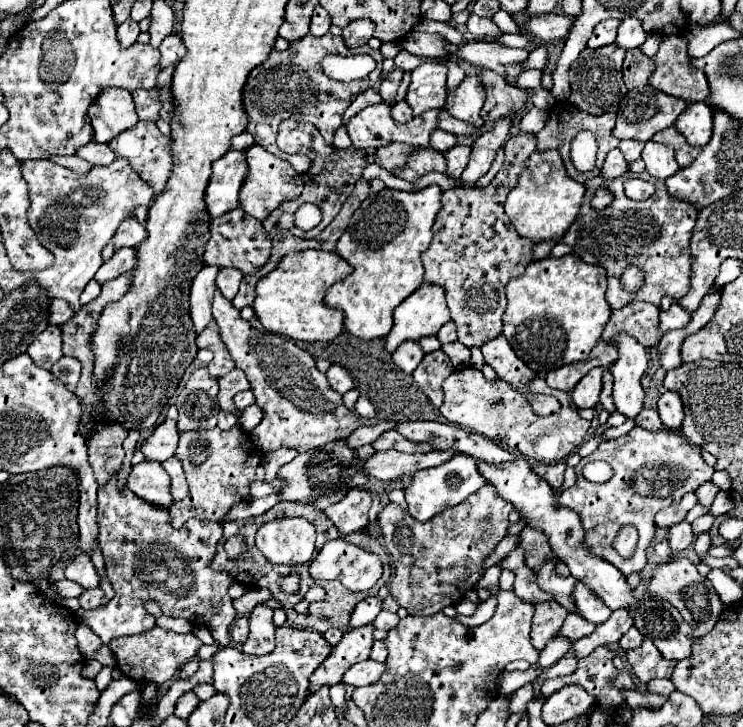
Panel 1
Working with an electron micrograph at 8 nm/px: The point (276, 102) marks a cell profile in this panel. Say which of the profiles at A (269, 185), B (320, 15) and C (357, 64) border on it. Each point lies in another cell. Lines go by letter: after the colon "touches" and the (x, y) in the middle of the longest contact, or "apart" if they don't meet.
A: touches (280, 157)
B: touches (317, 36)
C: touches (346, 56)

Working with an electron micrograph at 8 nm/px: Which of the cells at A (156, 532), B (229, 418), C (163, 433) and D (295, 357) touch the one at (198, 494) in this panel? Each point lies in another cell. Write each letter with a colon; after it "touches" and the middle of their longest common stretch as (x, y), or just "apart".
A: touches (188, 520)
B: touches (227, 429)
C: touches (177, 443)
D: touches (254, 444)

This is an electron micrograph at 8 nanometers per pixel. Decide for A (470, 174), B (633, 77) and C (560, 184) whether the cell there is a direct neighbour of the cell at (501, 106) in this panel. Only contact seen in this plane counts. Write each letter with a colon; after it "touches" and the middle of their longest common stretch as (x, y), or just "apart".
A: touches (502, 117)
B: apart
C: apart

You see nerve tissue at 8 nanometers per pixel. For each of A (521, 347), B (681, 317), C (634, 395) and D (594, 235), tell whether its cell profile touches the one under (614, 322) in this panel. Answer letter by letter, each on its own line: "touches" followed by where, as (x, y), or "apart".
A: touches (606, 323)
B: touches (658, 324)
C: touches (630, 335)
D: touches (636, 300)

